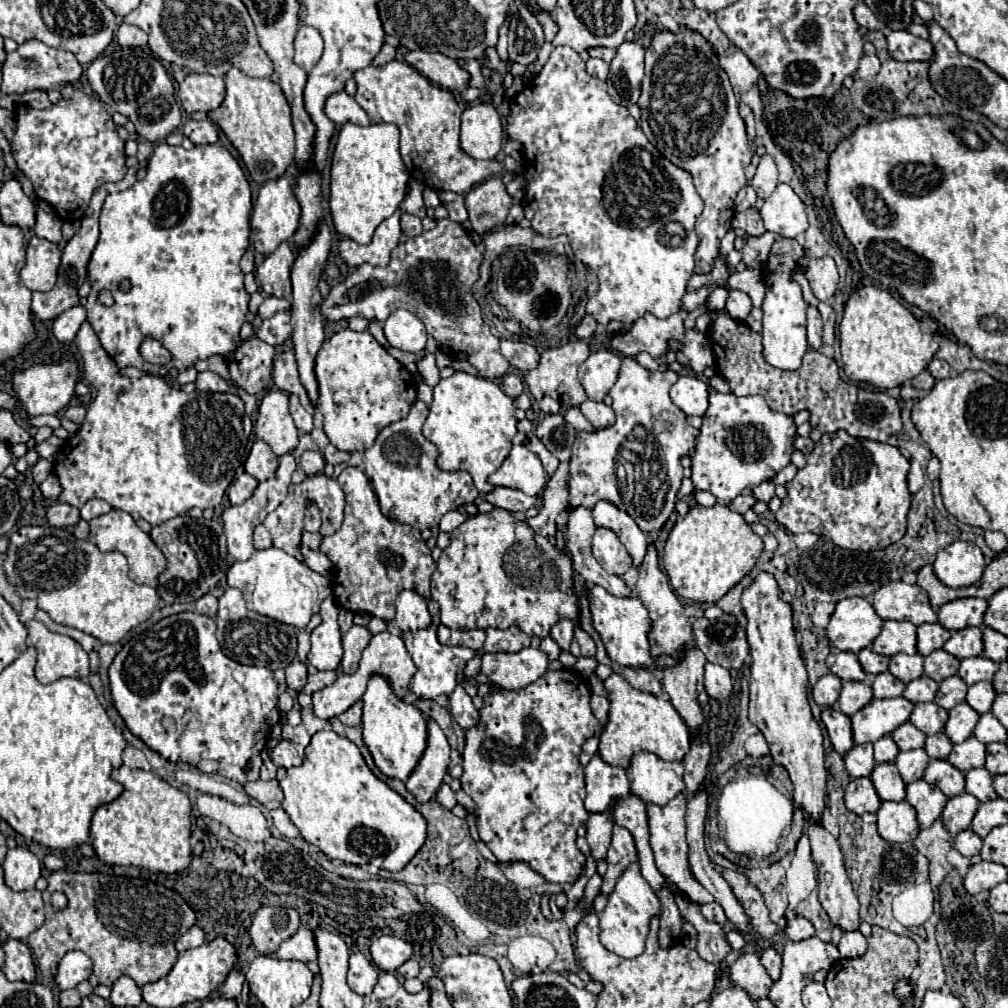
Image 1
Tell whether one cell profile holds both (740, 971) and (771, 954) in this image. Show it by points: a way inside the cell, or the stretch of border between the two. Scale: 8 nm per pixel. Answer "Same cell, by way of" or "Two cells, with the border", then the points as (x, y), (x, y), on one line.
Two cells, with the border (760, 953), (762, 965), (766, 968), (766, 971), (768, 971), (770, 977), (775, 982)

